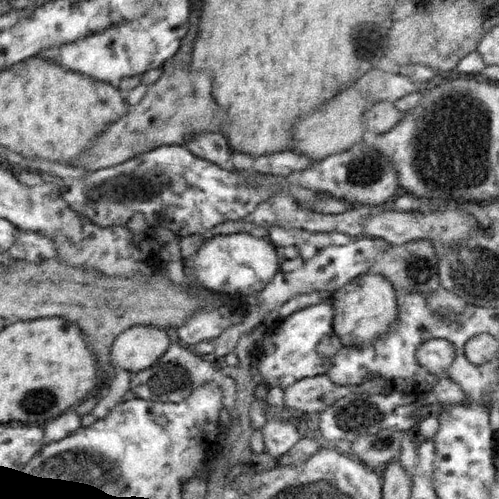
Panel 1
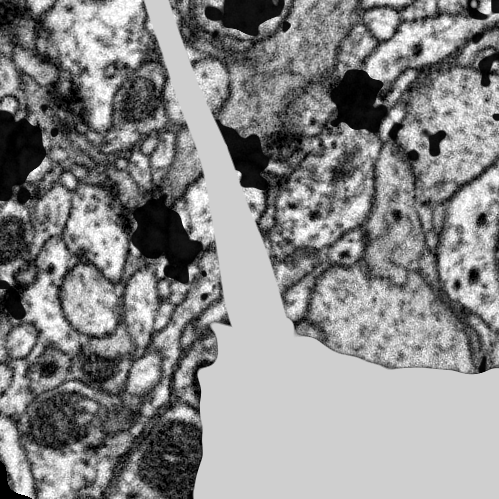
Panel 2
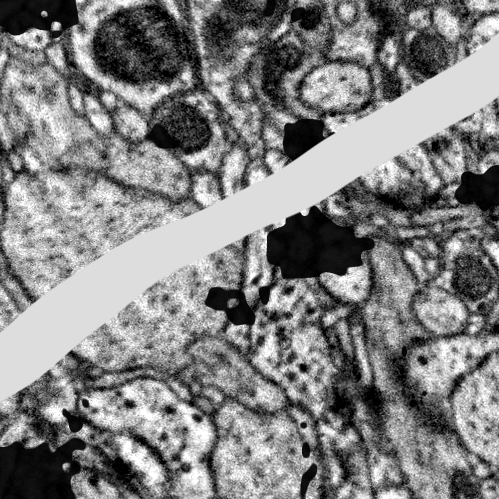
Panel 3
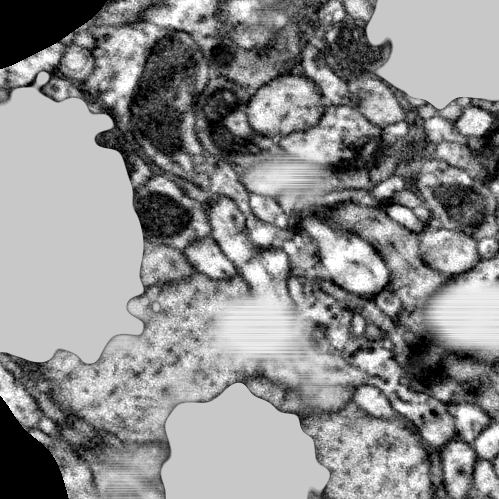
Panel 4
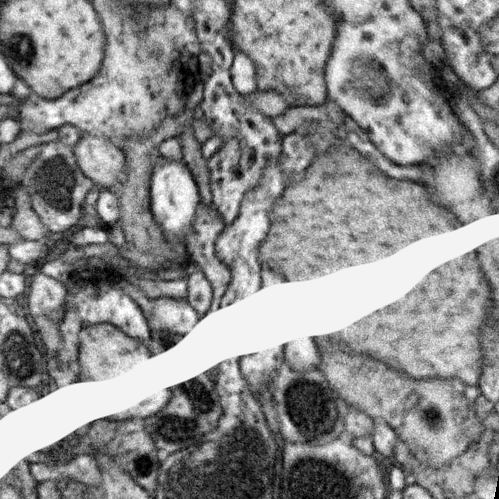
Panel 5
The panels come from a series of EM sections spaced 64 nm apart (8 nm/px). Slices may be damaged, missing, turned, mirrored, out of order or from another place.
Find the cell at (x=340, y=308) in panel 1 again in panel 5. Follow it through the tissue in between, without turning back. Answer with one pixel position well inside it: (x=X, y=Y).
(x=106, y=358)

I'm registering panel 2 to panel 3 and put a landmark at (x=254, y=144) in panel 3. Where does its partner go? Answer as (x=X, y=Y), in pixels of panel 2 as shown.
(x=175, y=325)

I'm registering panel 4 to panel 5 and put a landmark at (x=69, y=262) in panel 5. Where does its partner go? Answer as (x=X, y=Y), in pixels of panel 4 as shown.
(x=391, y=148)

